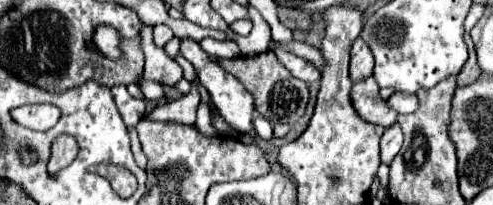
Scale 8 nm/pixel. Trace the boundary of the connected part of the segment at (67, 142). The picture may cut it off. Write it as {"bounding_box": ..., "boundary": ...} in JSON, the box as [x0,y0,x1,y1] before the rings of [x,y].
{"bounding_box":[49,135,79,173],"boundary":[[[59,135],[51,145],[51,159],[49,159],[49,173],[55,173],[67,167],[78,154],[79,145],[69,135]]]}

